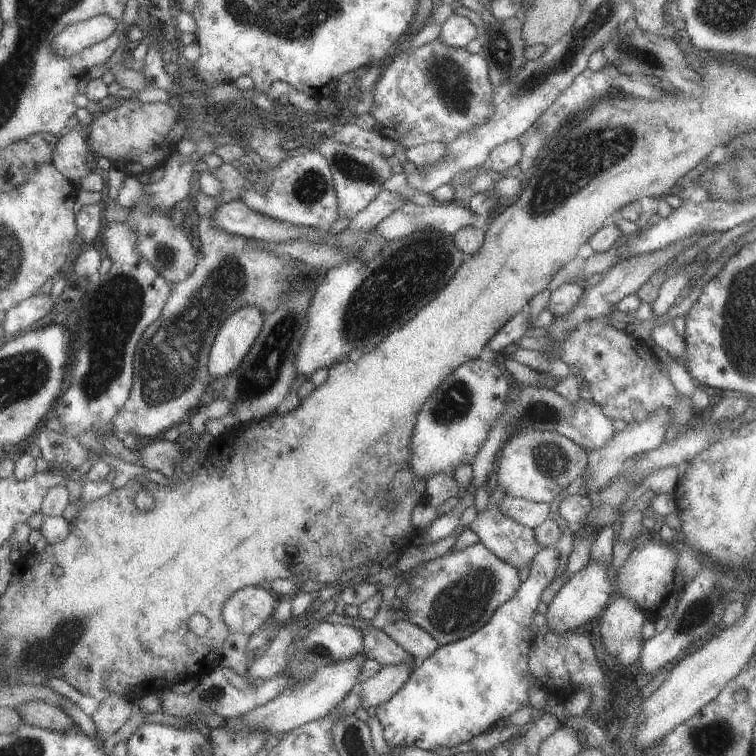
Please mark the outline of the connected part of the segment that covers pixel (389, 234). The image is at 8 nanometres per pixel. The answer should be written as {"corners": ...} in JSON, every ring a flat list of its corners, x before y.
{"corners":[[413,202,403,204,391,212,381,224,375,226,373,234,383,236,385,240,401,238,409,232,433,228,447,234,461,232,463,228,475,228,477,214,471,212,463,202,445,202,445,204,427,204,417,206]]}

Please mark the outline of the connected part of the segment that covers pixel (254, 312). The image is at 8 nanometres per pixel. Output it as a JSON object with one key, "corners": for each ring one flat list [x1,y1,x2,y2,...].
{"corners":[[245,304,221,320,221,326,209,348,207,370,211,380,215,376,225,378,225,374,237,368,237,364,251,348,253,340,257,340,263,320,263,308,253,304]]}

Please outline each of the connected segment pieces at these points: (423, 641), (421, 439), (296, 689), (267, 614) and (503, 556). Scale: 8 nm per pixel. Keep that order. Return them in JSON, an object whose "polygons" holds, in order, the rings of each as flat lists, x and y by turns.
{"polygons":[[[407,620,391,622,385,626,383,632,417,662,423,662,427,656,431,656,439,648,439,644,423,628,413,626]],[[469,360,461,364,443,380,443,384,427,398,425,406,415,418,415,428,411,436,409,468,415,476,429,480,433,474,447,474,461,464,471,464,477,458,481,444,485,442,491,422,499,416,503,402,509,396,509,386,505,376,493,362]],[[361,648,359,652,355,652,349,658,343,660,333,660,329,664,321,664,317,666,309,678,305,680,297,680,291,688,283,690,279,696,275,696,273,700,269,700,267,704,255,708,249,712,249,718,245,718,249,724,265,724,273,730,273,736,281,734,281,732,289,732,293,728,299,728,311,720,319,720,321,716,325,716,327,712,331,712,351,690,353,686,357,686,357,676,361,672,361,664,369,660,365,648]],[[247,586,225,600,221,620,229,634,251,638,273,616,275,608,277,602,267,586]],[[497,484,491,488,489,492,489,500,485,504,483,510,477,510,475,518,469,524,469,530,479,538,479,544,483,544,483,548,487,548,487,552,491,552,495,558,511,564,515,570,523,570,523,568,531,568,531,558,541,550,537,548,535,540,533,540,533,530,523,528,519,524,515,524,513,520,509,520,501,510,501,500,507,498,507,494,503,492,503,488]]]}

